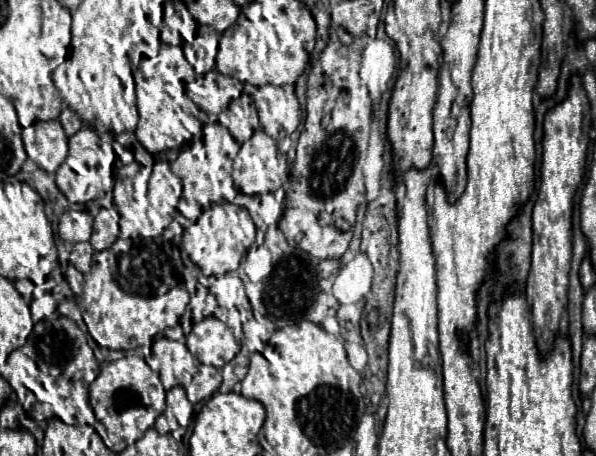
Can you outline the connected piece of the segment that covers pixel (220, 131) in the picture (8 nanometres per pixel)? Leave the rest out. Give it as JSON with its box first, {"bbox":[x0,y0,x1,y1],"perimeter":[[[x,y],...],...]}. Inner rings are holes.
{"bbox":[171,122,240,213],"perimeter":[[[218,122],[206,124],[202,133],[194,136],[182,148],[178,158],[171,163],[172,172],[182,181],[182,197],[186,198],[188,202],[198,202],[202,213],[213,204],[233,202],[238,190],[234,186],[231,174],[238,150],[240,150],[240,144],[230,136],[230,132],[222,124],[218,124]]]}

